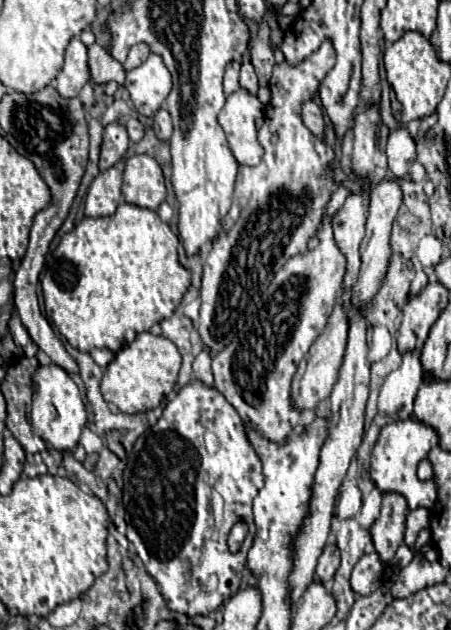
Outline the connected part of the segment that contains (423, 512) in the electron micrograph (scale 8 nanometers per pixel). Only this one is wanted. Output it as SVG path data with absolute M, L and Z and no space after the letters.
M417 508L407 514L407 528L405 528L405 544L415 546L417 534L421 528L429 526L429 510L427 508Z

